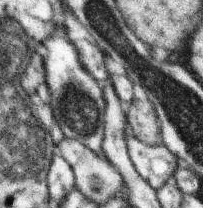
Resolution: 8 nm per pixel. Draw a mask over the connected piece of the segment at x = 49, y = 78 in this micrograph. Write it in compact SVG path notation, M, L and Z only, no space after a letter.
M55 27L55 31L42 43L47 49L45 67L45 83L51 91L51 109L55 121L59 123L64 137L79 140L89 149L97 152L99 157L107 160L103 151L103 135L105 135L104 113L106 103L104 93L97 81L81 65L79 53L74 42L69 40L63 27Z

